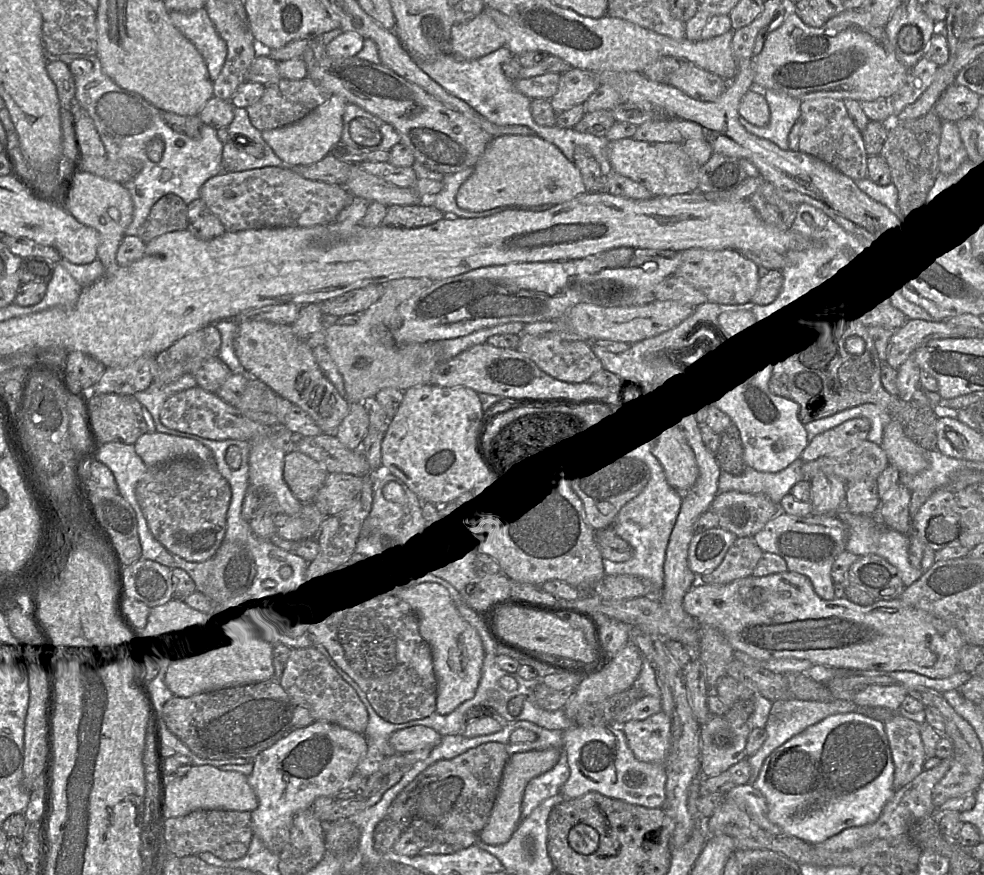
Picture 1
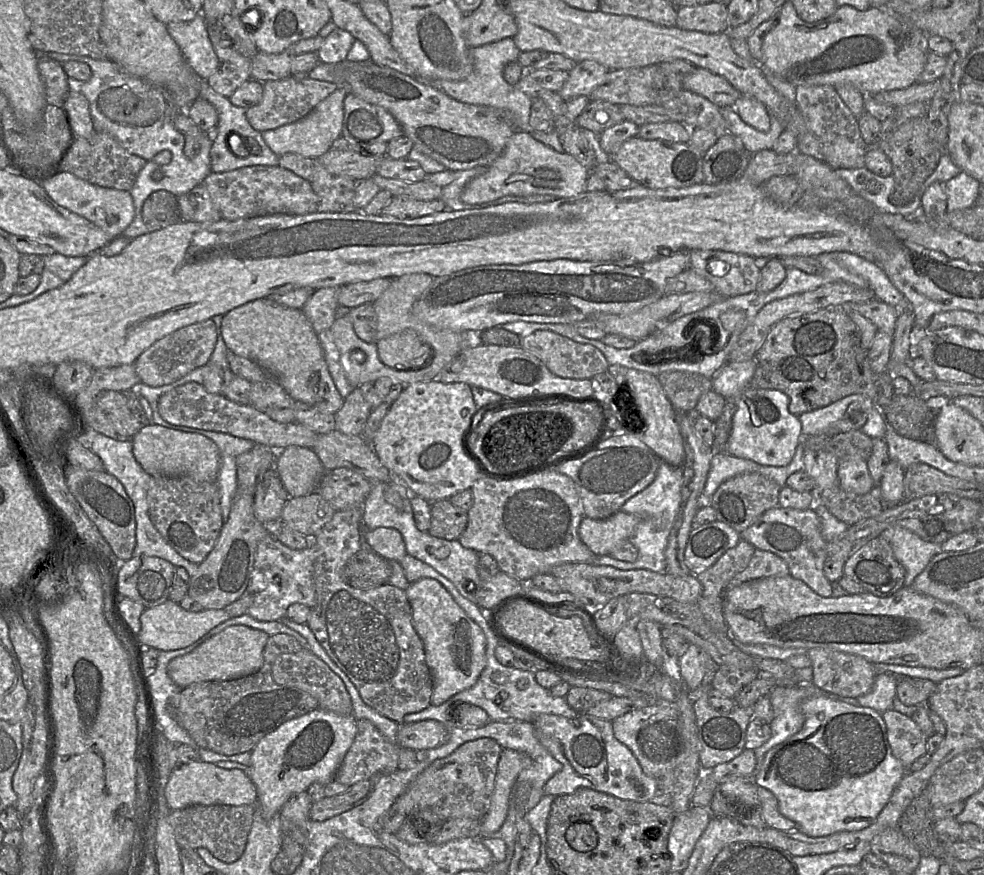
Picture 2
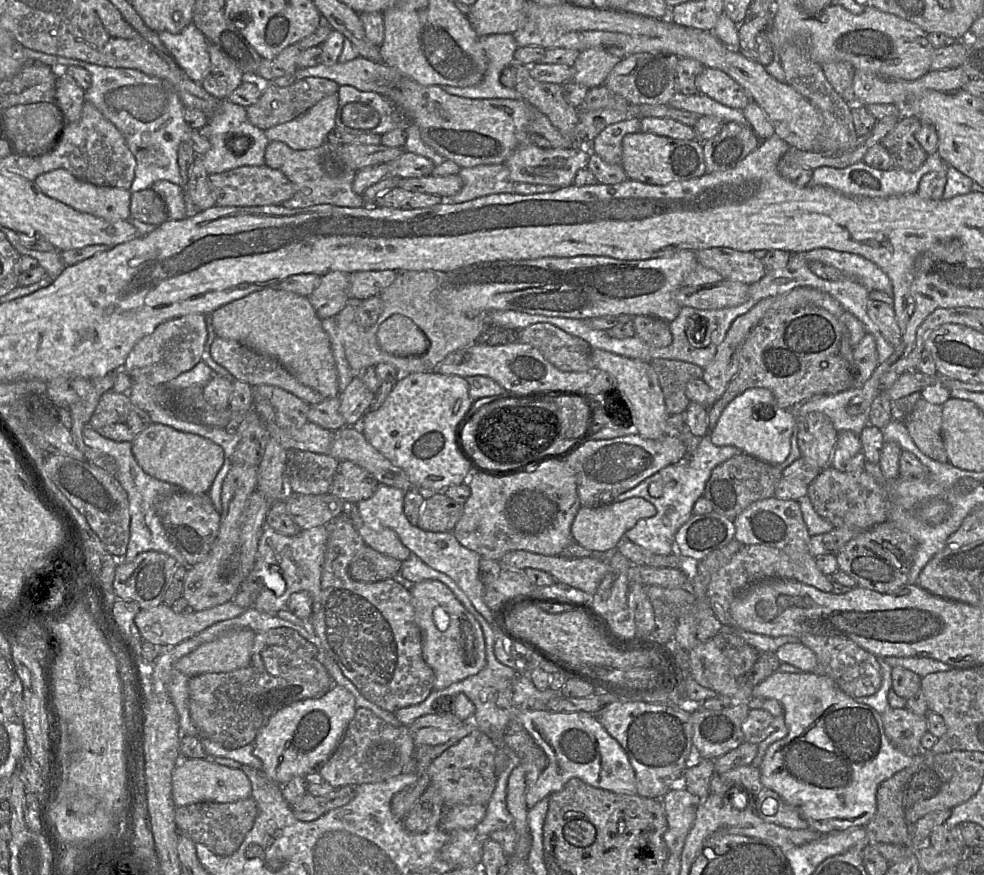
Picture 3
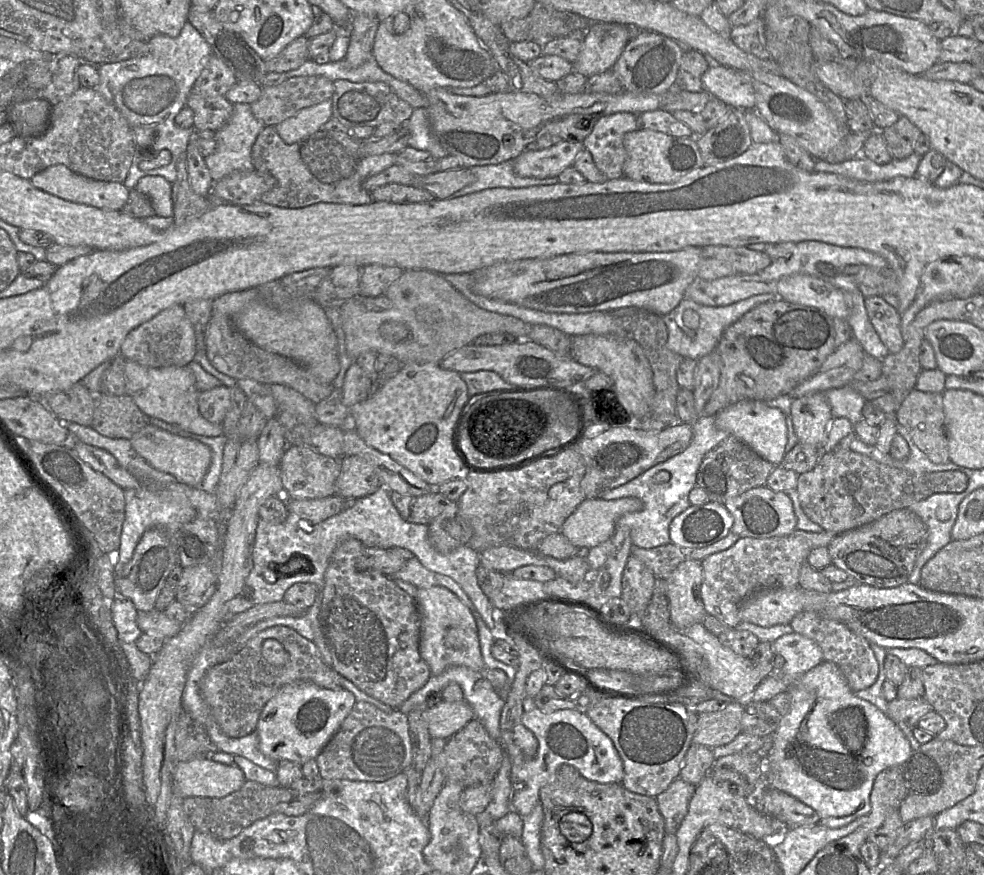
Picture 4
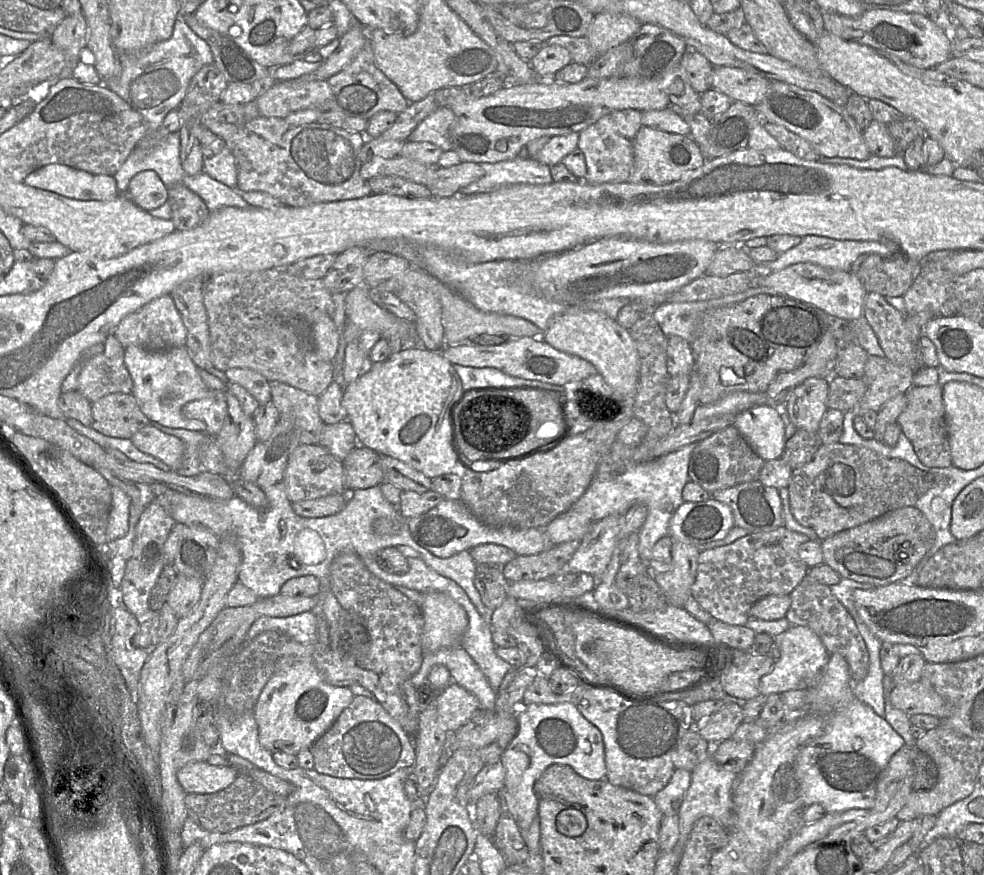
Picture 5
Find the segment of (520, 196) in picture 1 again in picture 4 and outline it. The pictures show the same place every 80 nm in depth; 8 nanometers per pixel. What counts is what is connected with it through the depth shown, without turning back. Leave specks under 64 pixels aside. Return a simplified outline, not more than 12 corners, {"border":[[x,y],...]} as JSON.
{"border":[[582,142],[525,150],[514,160],[521,177],[557,177],[572,167]]}

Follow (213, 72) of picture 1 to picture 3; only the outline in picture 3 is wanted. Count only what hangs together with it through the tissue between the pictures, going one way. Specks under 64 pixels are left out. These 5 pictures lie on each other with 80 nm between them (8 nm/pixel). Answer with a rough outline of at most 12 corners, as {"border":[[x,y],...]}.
{"border":[[191,22],[158,37],[195,82],[210,67],[208,41]]}

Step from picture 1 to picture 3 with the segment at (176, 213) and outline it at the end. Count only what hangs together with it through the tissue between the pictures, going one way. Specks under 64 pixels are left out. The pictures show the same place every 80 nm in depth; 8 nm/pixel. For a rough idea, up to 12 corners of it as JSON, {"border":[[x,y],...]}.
{"border":[[152,189],[131,193],[130,219],[157,227],[169,220]]}

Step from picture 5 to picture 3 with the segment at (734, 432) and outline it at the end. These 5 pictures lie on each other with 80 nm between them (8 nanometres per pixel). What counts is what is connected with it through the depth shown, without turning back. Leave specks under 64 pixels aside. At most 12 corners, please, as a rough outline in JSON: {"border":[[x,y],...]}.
{"border":[[740,452],[716,466],[703,496],[734,520],[775,496],[777,465]]}

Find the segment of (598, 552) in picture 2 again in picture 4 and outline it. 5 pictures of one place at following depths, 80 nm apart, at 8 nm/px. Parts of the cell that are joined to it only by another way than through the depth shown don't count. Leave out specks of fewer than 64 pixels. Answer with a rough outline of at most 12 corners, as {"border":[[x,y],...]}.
{"border":[[633,497],[585,499],[559,533],[590,549],[612,538],[616,523],[641,511]]}

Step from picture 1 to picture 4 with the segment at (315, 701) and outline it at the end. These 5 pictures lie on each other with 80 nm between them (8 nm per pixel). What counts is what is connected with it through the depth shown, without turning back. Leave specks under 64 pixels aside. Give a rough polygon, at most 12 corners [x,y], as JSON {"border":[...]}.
{"border":[[291,628],[259,632],[211,667],[200,693],[221,731],[256,731],[281,687],[342,689]]}

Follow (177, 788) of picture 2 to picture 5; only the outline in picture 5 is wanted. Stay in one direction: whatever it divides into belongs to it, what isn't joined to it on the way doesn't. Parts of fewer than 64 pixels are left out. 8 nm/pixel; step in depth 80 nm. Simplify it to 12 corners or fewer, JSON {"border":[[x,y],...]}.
{"border":[[206,761],[176,774],[185,793],[211,794],[238,776]]}

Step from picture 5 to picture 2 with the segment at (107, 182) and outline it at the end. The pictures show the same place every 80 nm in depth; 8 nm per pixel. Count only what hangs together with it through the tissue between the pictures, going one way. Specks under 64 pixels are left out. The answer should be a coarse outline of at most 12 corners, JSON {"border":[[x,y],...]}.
{"border":[[65,171],[40,185],[110,241],[135,217],[129,191]]}

